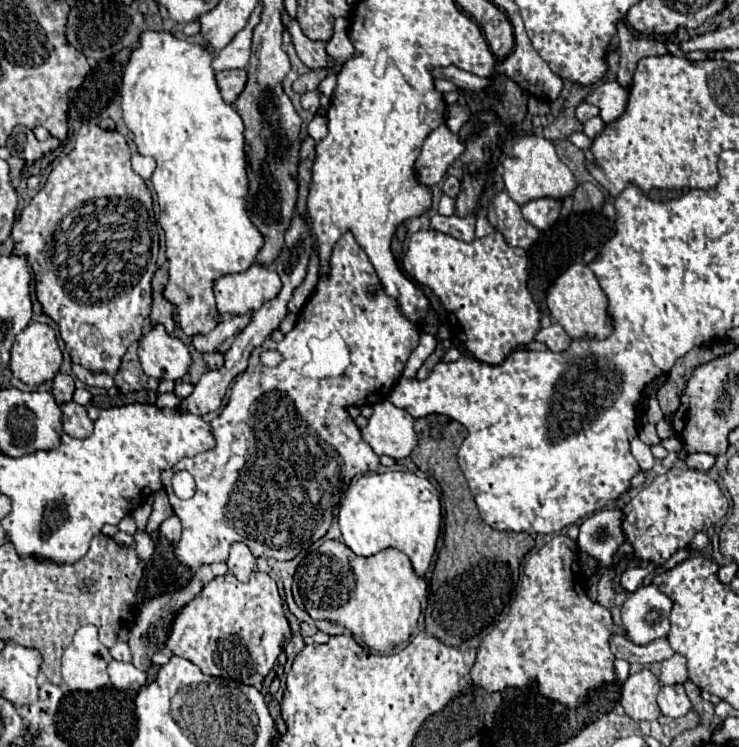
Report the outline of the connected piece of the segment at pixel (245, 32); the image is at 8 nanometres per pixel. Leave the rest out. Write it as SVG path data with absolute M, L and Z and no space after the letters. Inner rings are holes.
M259 7L251 13L249 23L245 29L241 29L229 45L225 45L219 55L213 59L213 69L215 71L225 71L225 69L243 69L249 63L249 49L251 49L251 33L253 27L259 23Z

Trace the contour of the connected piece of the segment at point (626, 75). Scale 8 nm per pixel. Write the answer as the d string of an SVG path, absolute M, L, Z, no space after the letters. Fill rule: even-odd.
M619 23L619 53L621 53L621 63L619 63L619 75L617 81L621 87L629 87L633 81L633 73L637 67L637 61L643 57L651 55L665 55L667 47L661 41L653 39L637 39L629 33L629 29Z

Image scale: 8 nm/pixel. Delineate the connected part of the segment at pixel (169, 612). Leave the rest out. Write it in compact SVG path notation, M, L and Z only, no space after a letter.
M225 563L203 565L203 567L199 567L199 571L193 575L193 579L189 581L189 585L185 585L185 587L181 587L181 589L177 589L177 591L171 591L171 593L163 593L163 595L159 595L159 597L153 597L151 601L147 601L147 603L139 609L139 613L137 613L137 617L135 617L135 623L133 623L131 631L129 631L129 641L127 641L127 643L129 643L131 653L133 653L133 661L131 661L131 663L133 663L135 667L139 667L141 671L147 671L147 667L151 665L153 653L161 651L161 647L165 645L167 635L169 635L169 631L171 631L171 623L173 623L173 619L175 619L179 607L187 605L187 603L203 589L203 585L207 585L211 579L215 579L217 575L225 575L225 573L227 573L227 565L225 565Z

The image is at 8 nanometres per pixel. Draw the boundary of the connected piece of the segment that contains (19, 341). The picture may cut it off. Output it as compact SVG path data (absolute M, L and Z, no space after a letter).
M29 323L13 343L11 371L25 385L41 385L51 381L63 361L63 353L57 345L55 331L43 323Z

